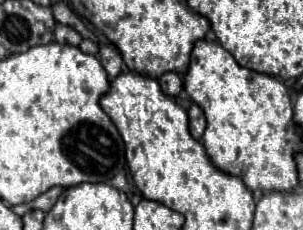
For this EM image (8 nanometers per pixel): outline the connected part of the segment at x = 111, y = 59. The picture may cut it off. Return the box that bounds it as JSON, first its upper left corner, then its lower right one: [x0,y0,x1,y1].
[98,44,122,78]

